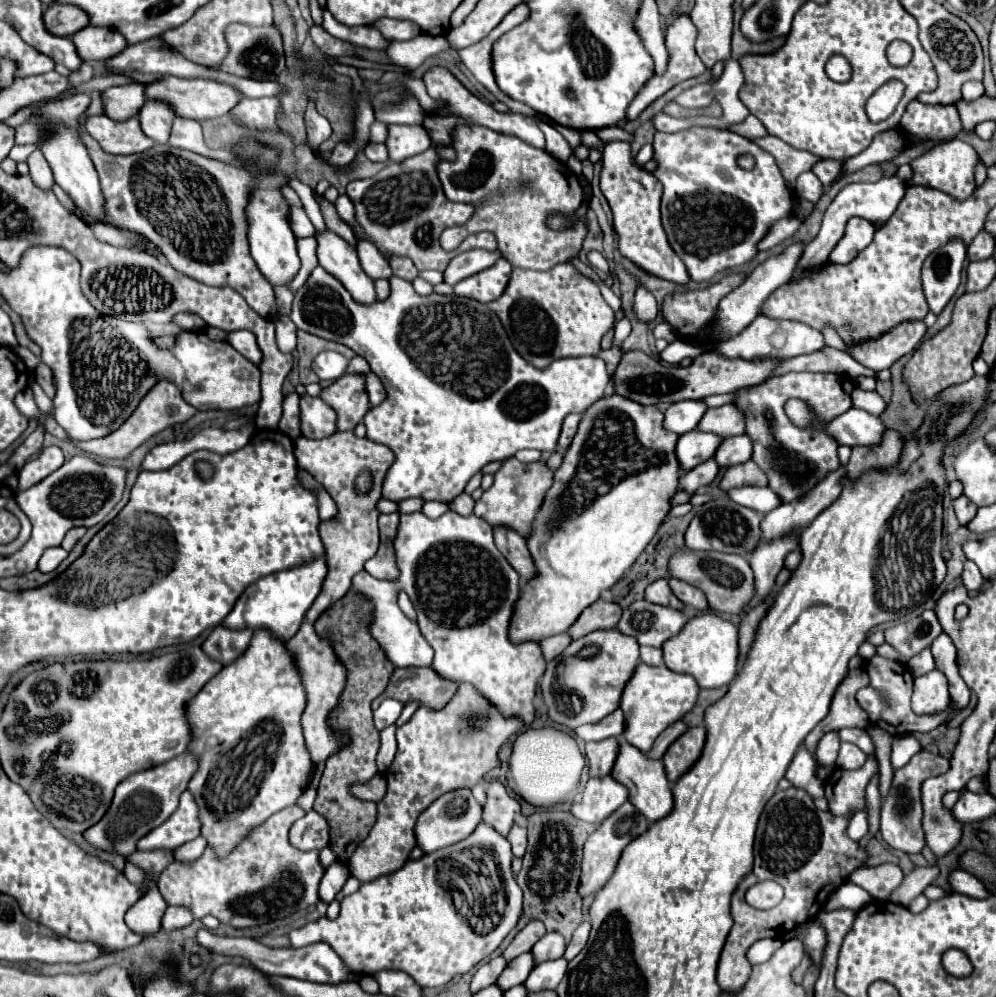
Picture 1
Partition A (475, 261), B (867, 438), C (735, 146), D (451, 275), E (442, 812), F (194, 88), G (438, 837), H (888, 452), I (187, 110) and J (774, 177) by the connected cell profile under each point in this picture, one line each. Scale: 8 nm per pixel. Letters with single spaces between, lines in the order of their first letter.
A D
B
C J
E G
F I
H

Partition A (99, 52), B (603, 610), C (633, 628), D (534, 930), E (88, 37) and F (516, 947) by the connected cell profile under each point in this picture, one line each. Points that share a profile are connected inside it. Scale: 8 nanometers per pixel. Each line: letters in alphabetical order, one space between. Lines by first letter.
A E
B
C
D F

